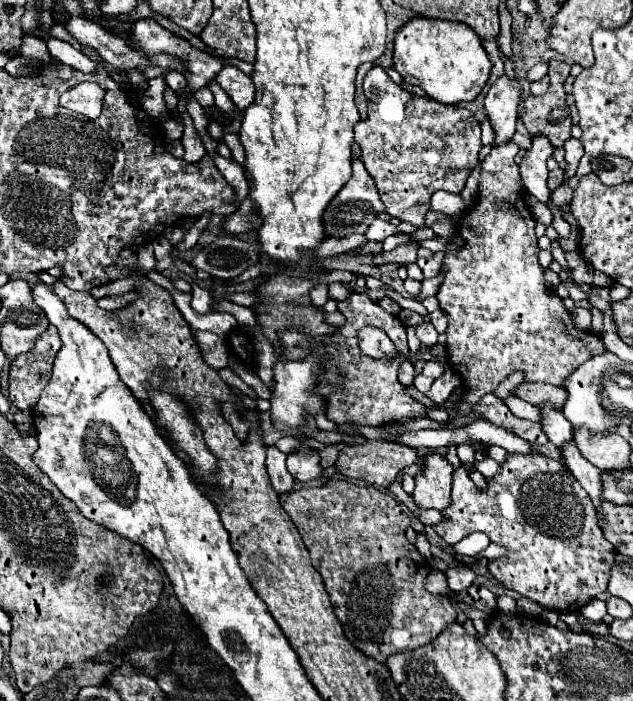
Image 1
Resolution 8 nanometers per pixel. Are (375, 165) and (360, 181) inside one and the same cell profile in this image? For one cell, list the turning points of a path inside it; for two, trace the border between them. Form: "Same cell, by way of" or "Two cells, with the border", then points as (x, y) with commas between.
Two cells, with the border (360, 158), (364, 162), (366, 171), (368, 171), (378, 188), (379, 198), (385, 207), (385, 212)

